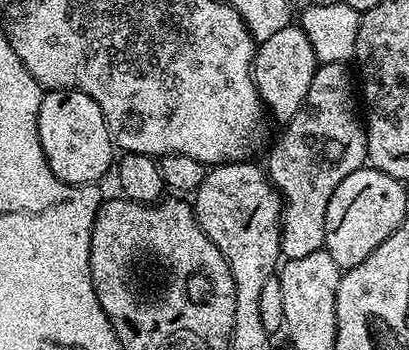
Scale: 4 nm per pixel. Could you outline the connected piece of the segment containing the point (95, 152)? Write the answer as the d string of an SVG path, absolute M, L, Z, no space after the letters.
M70 88L49 90L42 95L37 123L39 142L51 170L68 184L97 184L105 171L115 164L115 145L109 135L109 127L103 118L103 110L82 92Z

